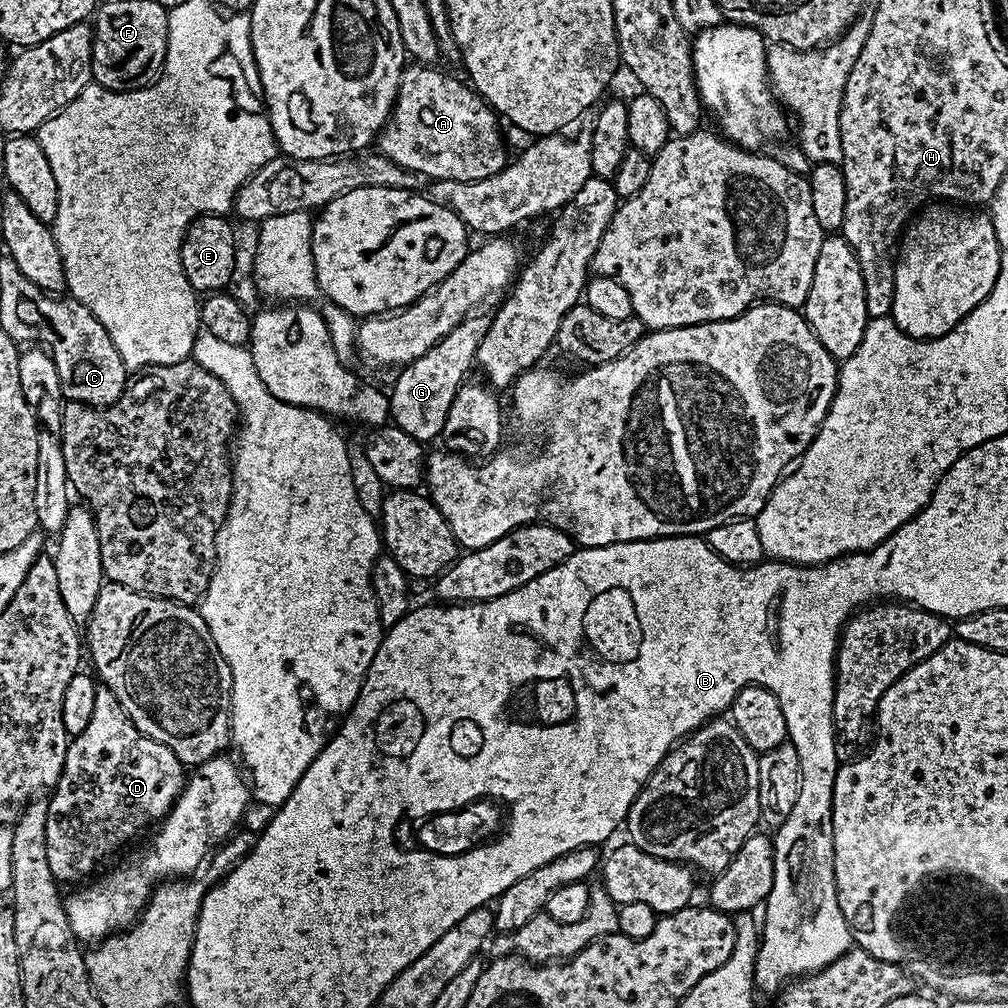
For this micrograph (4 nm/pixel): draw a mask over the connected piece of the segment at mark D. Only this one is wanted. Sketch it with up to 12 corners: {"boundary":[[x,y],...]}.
{"boundary":[[115,694],[69,739],[50,874],[95,877],[185,783]]}

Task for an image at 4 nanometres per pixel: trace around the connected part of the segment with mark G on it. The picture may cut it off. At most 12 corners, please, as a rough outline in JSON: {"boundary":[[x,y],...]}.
{"boundary":[[473,314],[403,365],[390,420],[441,435],[490,320]]}

